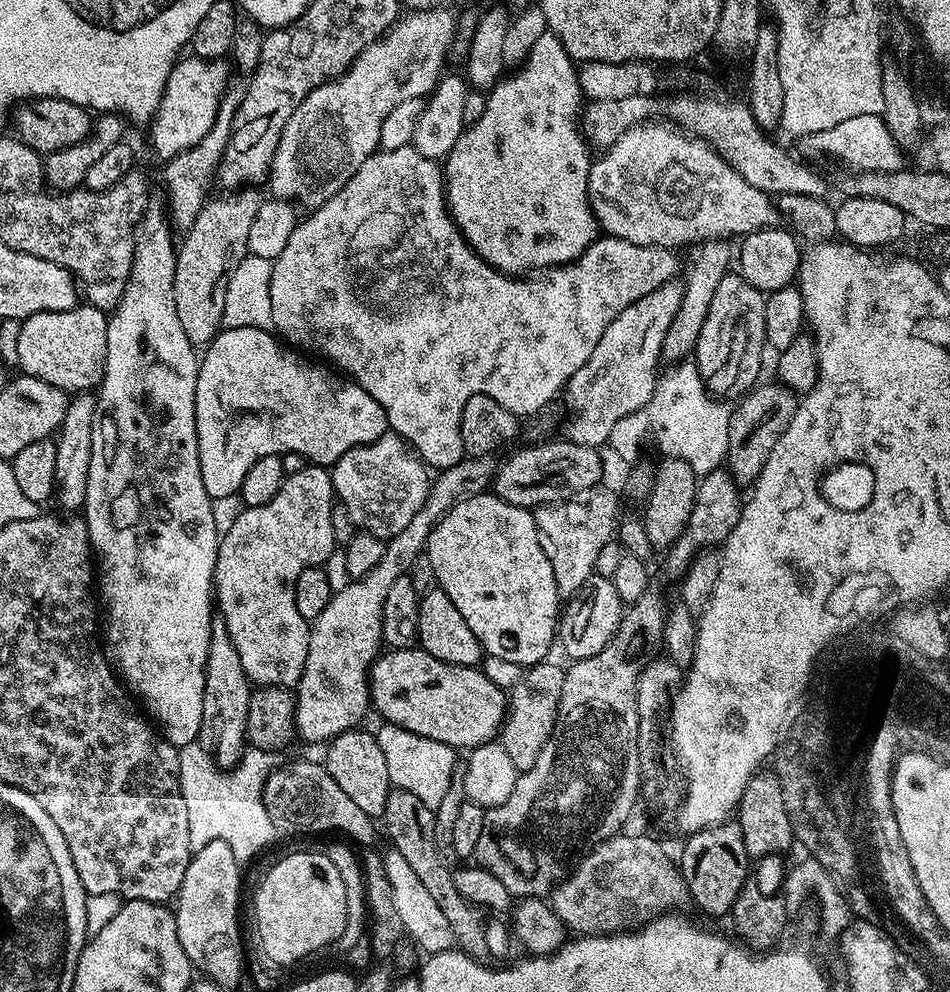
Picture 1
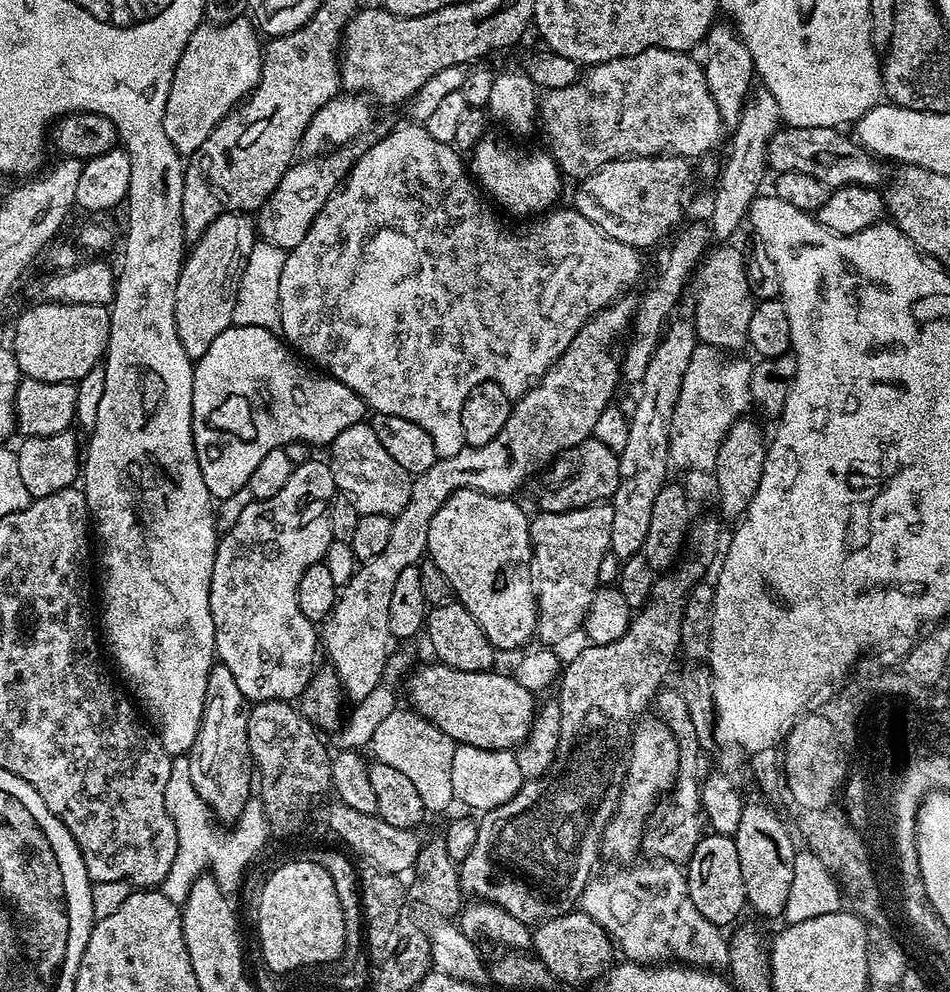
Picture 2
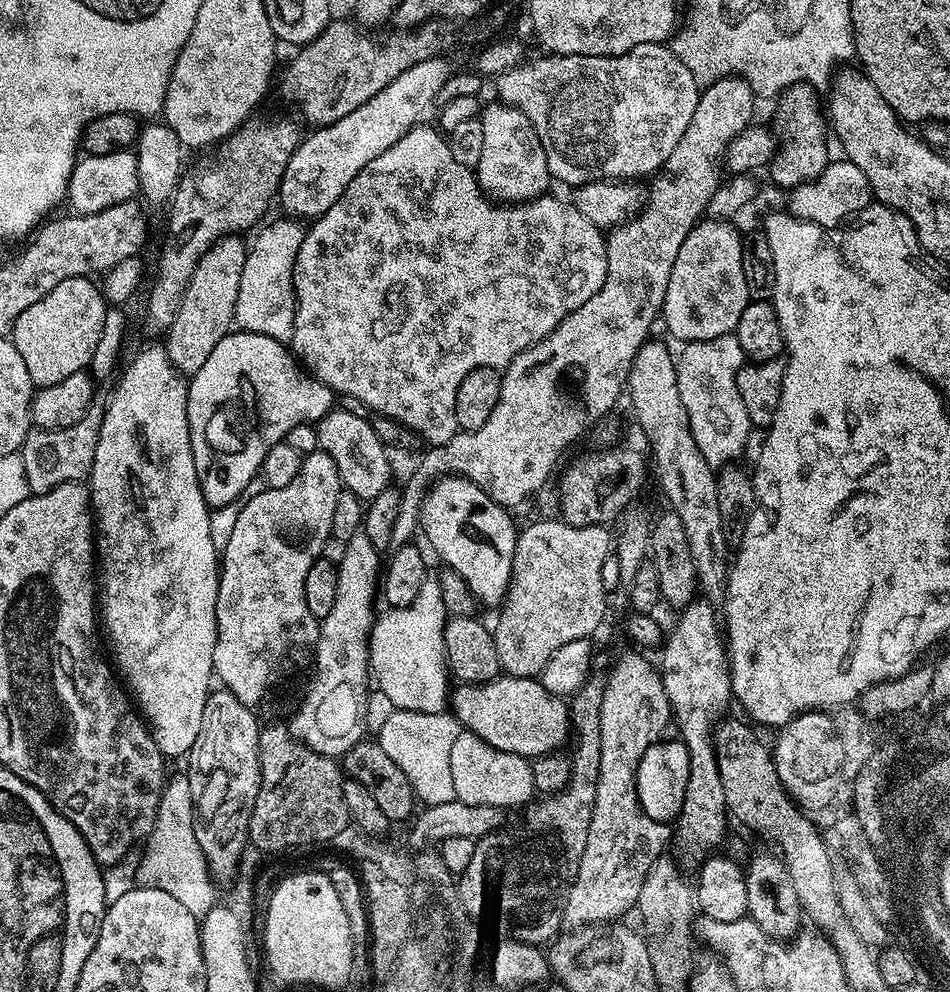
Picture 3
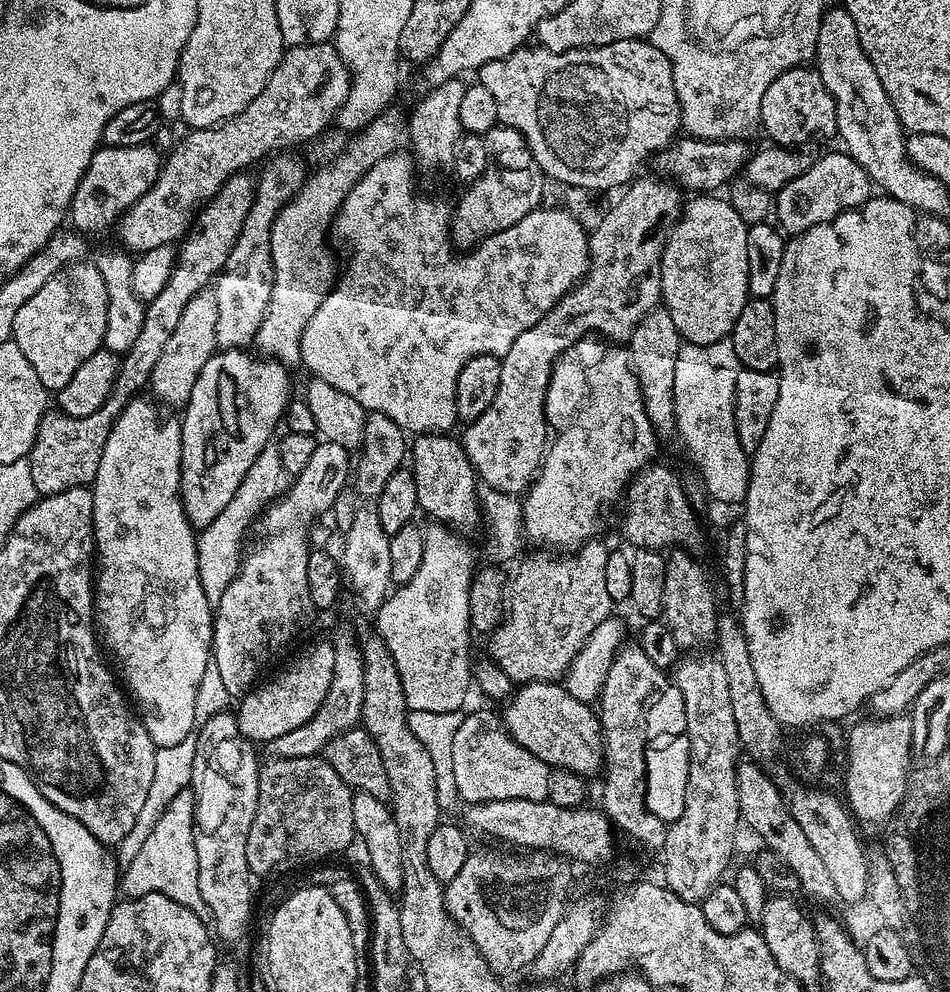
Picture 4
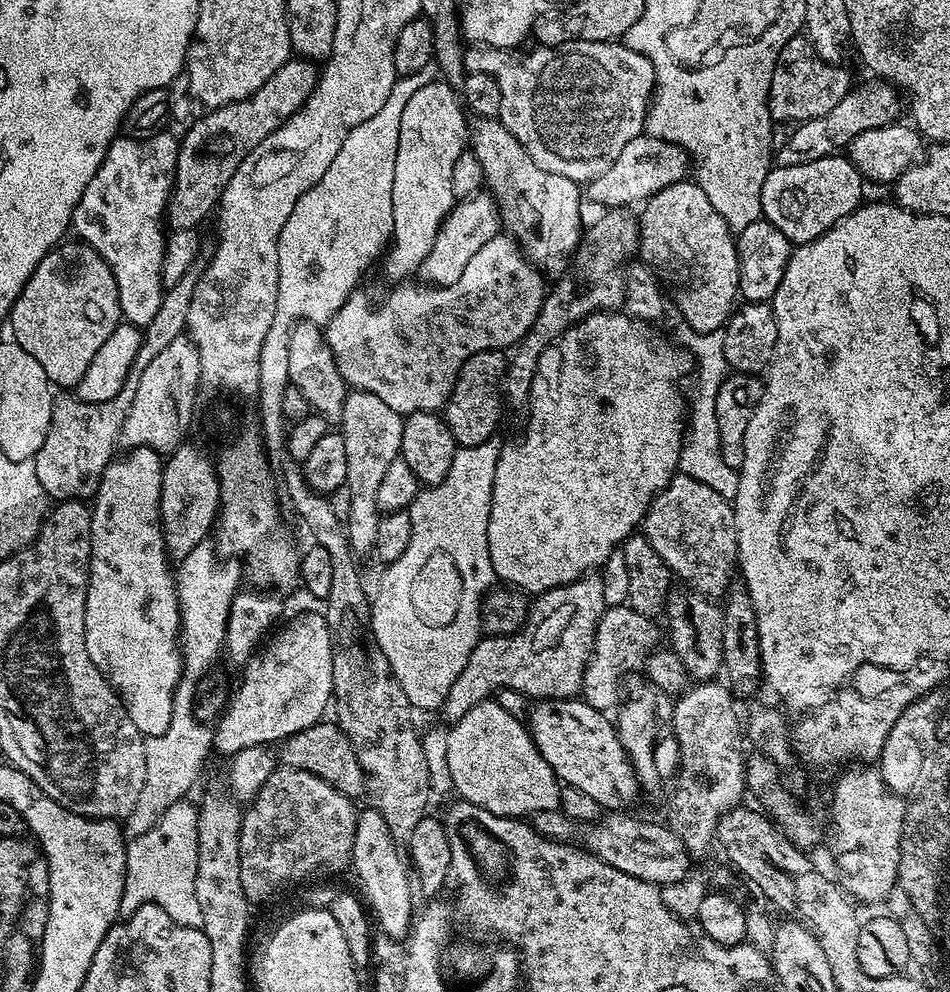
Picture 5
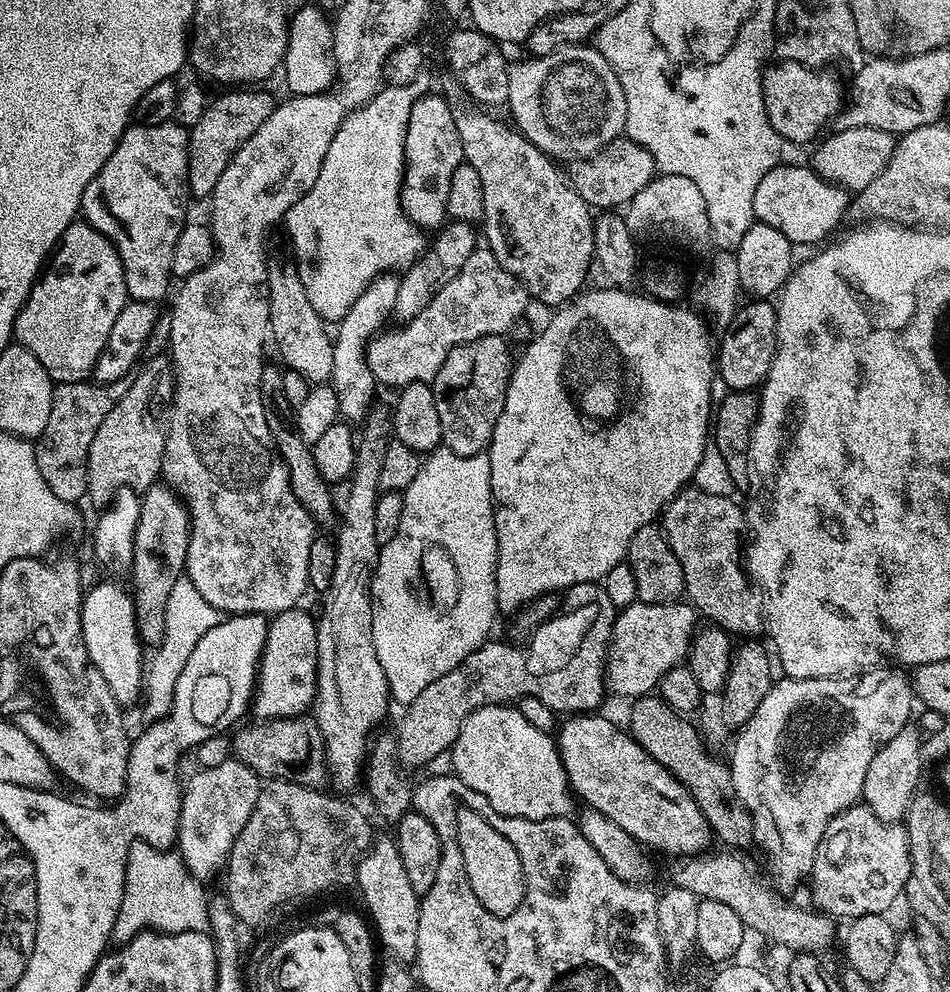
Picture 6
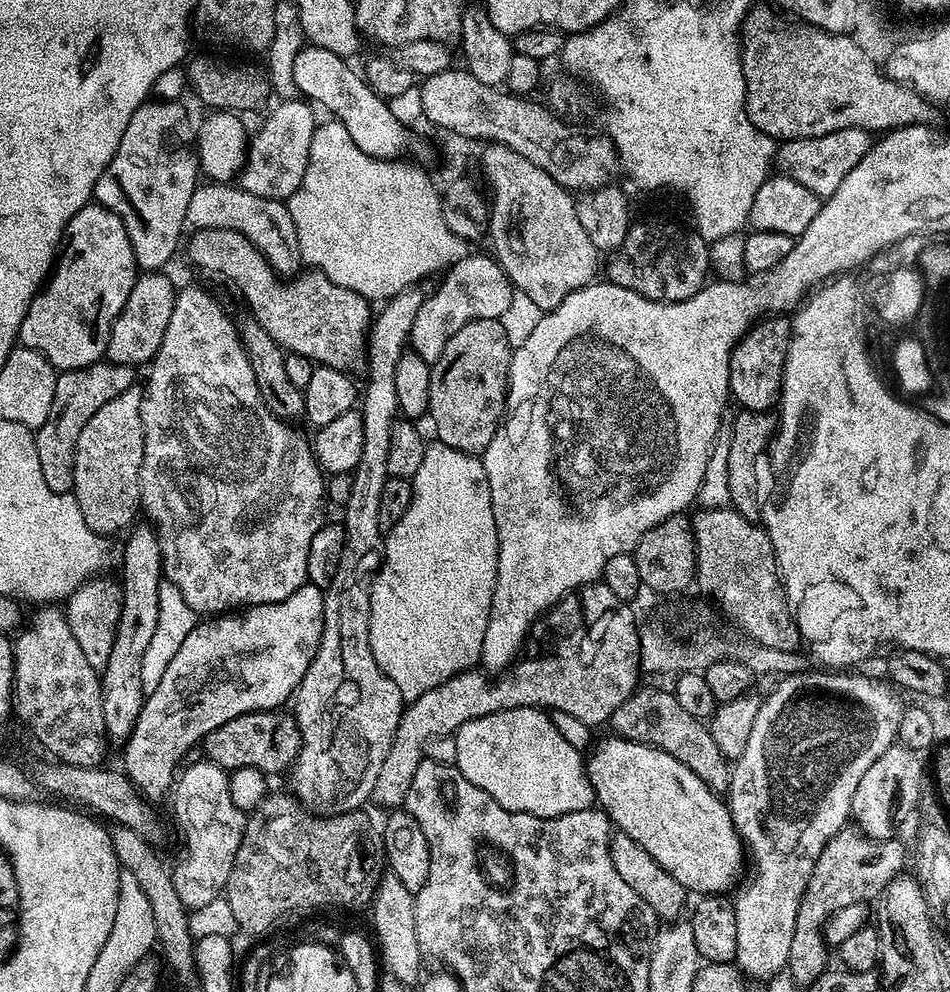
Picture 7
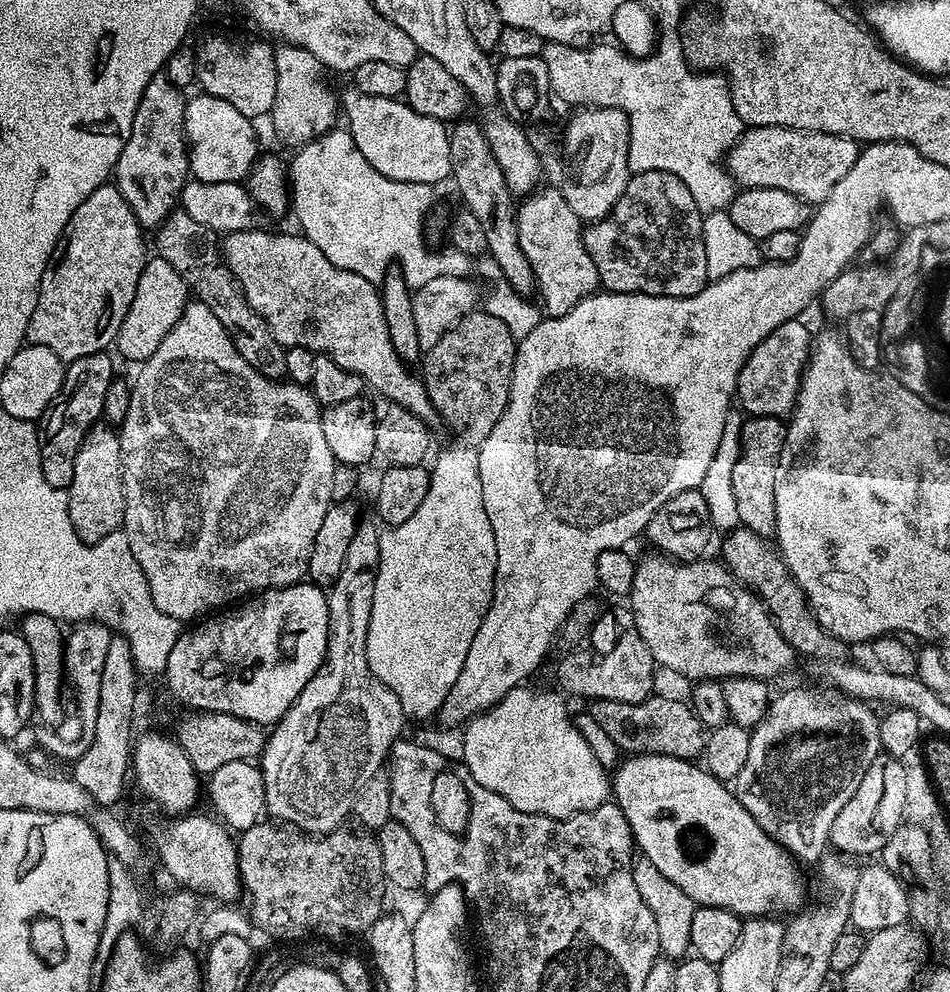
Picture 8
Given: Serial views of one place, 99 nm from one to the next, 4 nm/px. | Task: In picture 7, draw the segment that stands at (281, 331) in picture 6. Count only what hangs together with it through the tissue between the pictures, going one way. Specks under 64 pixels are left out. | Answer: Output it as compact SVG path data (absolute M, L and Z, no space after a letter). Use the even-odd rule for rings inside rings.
M200 182L190 194L187 223L193 229L225 228L242 234L268 260L281 278L291 278L301 271L298 229L290 218L287 203L274 198L258 198L232 182Z

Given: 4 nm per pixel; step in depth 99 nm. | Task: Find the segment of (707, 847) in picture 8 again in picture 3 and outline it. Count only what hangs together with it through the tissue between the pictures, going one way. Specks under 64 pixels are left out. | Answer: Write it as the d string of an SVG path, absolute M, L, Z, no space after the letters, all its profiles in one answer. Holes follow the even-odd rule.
M501 674L494 680L487 680L485 684L457 683L450 692L450 711L460 723L461 729L472 732L498 750L506 750L506 754L518 754L529 758L560 752L563 744L569 743L572 732L569 705L561 697L551 693L539 679L531 676Z

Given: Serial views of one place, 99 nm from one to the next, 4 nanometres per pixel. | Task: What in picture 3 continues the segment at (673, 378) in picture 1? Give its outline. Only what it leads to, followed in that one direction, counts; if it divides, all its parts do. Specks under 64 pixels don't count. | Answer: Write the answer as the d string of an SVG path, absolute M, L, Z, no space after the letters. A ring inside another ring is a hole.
M736 335L719 336L709 340L693 340L685 343L678 352L676 373L678 374L678 394L682 394L682 406L690 418L690 430L702 458L714 470L739 461L748 435L754 432L750 414L738 394L738 370L746 362L742 346Z

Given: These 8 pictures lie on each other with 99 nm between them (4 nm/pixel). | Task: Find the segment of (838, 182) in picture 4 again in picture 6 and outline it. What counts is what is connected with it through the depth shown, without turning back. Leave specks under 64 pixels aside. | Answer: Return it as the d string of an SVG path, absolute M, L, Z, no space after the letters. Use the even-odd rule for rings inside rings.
M781 162L764 175L762 182L758 182L758 190L754 190L754 214L759 223L774 226L778 234L786 234L786 238L794 246L800 244L816 244L827 241L833 235L832 231L840 224L844 211L850 208L850 196L839 184L832 184L823 180L811 167L800 164Z

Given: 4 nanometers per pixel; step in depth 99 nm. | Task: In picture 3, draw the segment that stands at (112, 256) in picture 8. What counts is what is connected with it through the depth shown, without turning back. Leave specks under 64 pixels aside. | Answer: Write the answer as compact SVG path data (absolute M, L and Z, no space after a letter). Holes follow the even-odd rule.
M79 276L58 282L50 294L18 314L10 339L18 354L22 354L22 362L26 362L33 385L54 386L54 382L62 382L62 378L70 378L70 374L78 374L91 365L108 309L97 281Z

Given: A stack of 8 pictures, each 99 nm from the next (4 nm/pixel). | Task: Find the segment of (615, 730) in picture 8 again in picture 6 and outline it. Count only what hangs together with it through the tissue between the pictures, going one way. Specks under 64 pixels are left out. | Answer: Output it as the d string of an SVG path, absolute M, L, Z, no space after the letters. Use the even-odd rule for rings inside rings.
M643 695L631 701L632 713L628 716L627 731L656 759L663 768L671 770L690 790L708 822L713 837L732 850L753 843L752 819L746 806L736 797L732 770L716 756L708 753L700 732L687 715L676 712L659 695Z

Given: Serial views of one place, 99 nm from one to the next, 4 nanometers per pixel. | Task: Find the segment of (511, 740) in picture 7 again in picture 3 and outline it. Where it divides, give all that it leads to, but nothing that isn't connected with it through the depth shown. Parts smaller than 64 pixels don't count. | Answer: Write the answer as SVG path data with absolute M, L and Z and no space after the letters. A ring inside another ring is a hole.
M462 730L458 734L450 750L450 775L454 778L456 799L470 806L485 804L501 810L516 807L519 809L527 805L536 792L529 757L506 754L506 750L490 746L482 738L467 730Z

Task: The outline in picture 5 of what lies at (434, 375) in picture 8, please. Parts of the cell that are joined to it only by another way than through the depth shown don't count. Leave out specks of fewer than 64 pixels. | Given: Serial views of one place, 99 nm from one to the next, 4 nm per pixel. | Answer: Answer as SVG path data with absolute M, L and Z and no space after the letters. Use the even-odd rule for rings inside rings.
M500 350L479 352L474 354L458 370L456 381L452 387L452 394L442 409L444 421L450 426L450 434L454 434L457 445L462 448L478 446L482 442L493 439L497 435L496 427L500 424L500 400L502 404L502 389L504 386L504 373L508 370L508 360L505 353Z

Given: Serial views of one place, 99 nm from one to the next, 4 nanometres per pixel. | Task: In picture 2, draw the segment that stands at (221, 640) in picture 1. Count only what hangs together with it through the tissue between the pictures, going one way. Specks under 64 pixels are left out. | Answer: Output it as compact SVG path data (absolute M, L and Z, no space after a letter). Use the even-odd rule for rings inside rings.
M213 663L206 682L204 713L198 738L187 753L190 782L209 806L217 821L235 822L243 814L254 792L254 765L248 745L248 714L250 701L238 690L234 674L222 663Z

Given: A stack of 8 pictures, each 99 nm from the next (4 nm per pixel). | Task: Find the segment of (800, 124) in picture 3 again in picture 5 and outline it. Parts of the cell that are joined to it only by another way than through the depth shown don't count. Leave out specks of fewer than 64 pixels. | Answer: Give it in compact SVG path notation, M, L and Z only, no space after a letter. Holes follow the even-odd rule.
M797 34L776 59L766 112L769 117L789 126L818 118L830 112L854 87L852 76L840 64L828 64L820 57L803 35Z

